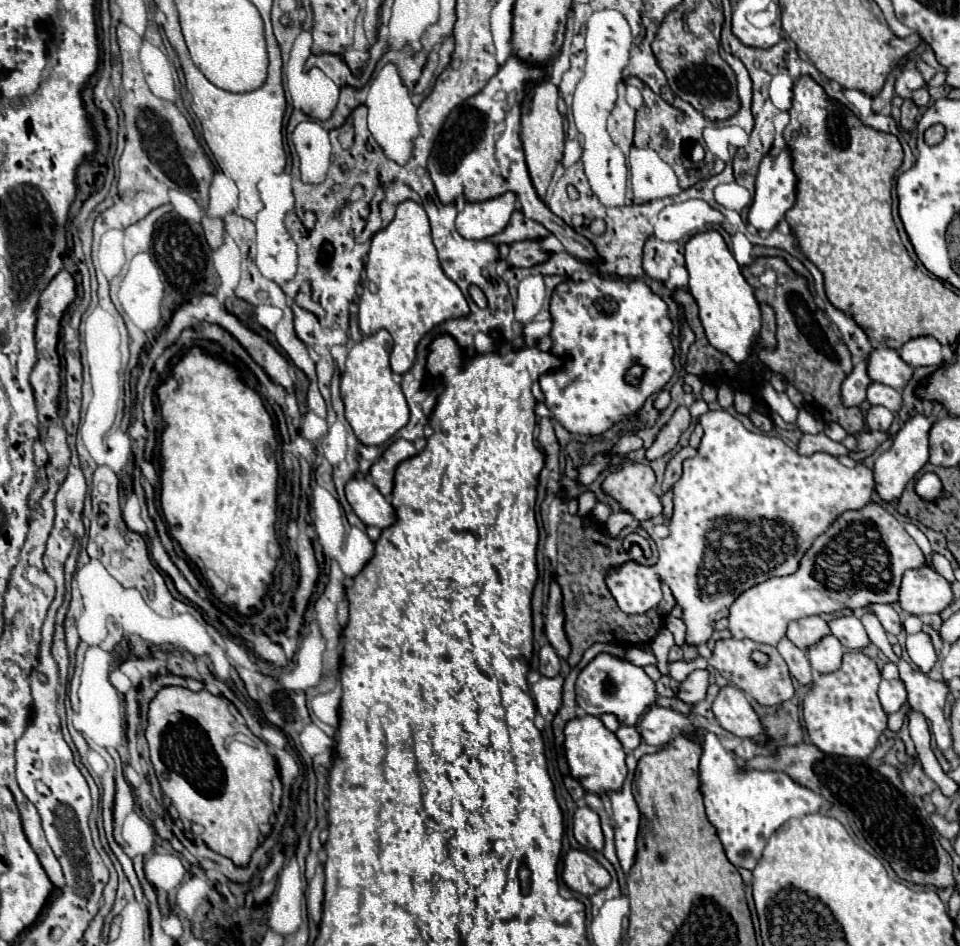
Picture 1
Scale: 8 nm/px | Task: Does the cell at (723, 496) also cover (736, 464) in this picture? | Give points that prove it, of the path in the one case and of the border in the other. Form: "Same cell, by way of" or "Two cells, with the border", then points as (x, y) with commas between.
Same cell, by way of (725, 480)

